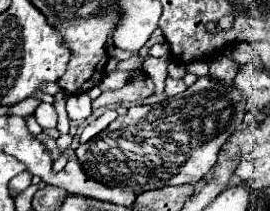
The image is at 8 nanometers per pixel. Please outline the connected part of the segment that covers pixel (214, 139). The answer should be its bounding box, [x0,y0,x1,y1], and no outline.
[77,76,247,192]

